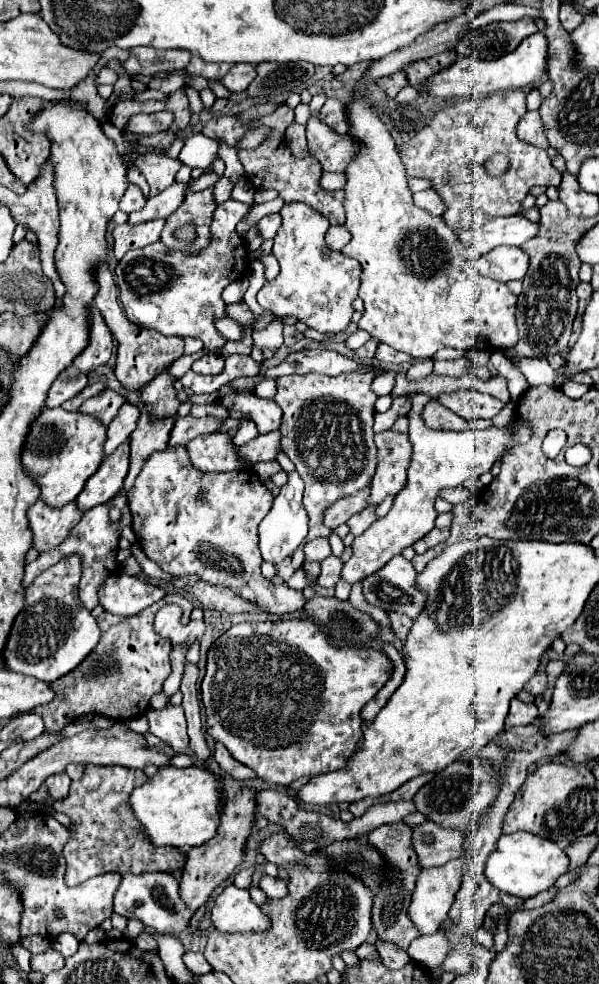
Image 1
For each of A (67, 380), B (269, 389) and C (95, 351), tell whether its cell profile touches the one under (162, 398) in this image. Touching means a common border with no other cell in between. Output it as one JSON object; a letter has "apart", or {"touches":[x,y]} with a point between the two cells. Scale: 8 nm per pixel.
{"A":"apart","B":"apart","C":"apart"}

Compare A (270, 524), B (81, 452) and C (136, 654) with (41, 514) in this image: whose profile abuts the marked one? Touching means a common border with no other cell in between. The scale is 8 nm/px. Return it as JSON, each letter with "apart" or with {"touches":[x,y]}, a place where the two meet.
{"A":"apart","B":{"touches":[55,506]},"C":"apart"}

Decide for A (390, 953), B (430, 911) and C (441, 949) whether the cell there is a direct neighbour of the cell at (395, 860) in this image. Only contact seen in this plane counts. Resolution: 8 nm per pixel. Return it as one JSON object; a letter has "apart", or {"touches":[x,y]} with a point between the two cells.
{"A":{"touches":[391,942]},"B":{"touches":[408,905]},"C":{"touches":[411,941]}}

